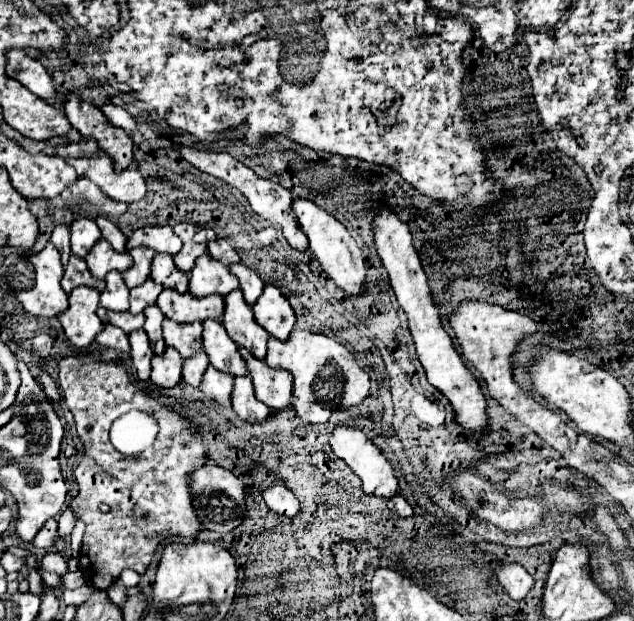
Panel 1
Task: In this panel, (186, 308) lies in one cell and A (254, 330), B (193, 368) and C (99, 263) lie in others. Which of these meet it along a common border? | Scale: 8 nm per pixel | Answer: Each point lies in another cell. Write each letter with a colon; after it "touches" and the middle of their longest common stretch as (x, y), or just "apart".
A: touches (224, 307)
B: apart
C: apart

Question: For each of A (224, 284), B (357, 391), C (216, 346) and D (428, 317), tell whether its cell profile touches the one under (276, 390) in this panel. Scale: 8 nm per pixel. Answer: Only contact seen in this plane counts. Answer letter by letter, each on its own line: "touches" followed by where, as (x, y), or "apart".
A: apart
B: touches (289, 372)
C: touches (243, 360)
D: apart

